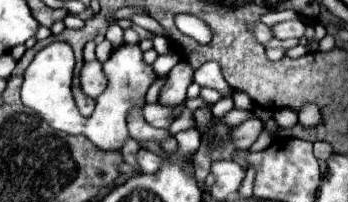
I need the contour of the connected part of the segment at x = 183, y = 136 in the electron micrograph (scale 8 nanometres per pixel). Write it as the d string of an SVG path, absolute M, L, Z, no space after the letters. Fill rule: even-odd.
M182 130L176 134L175 139L180 146L180 152L196 152L200 146L200 132Z

